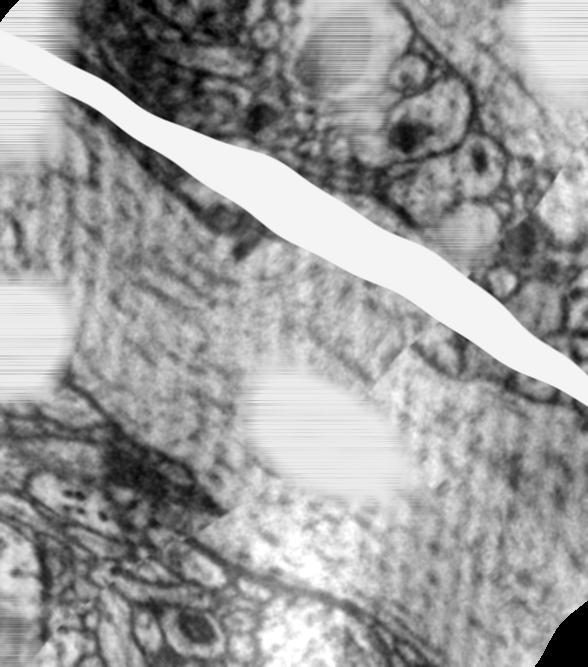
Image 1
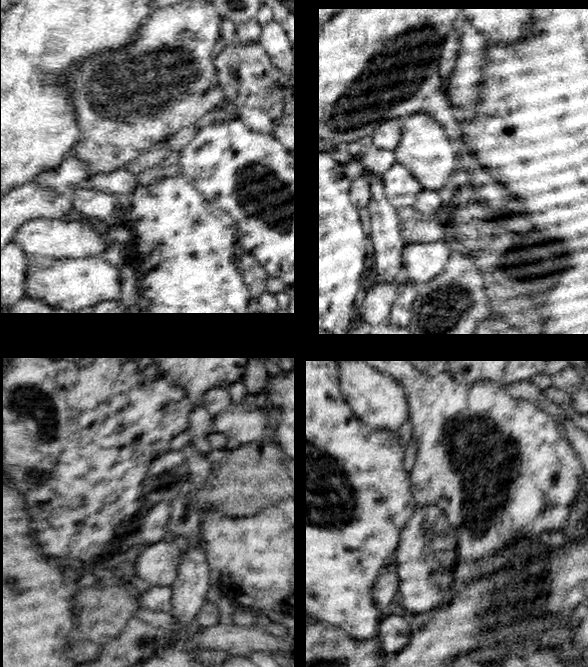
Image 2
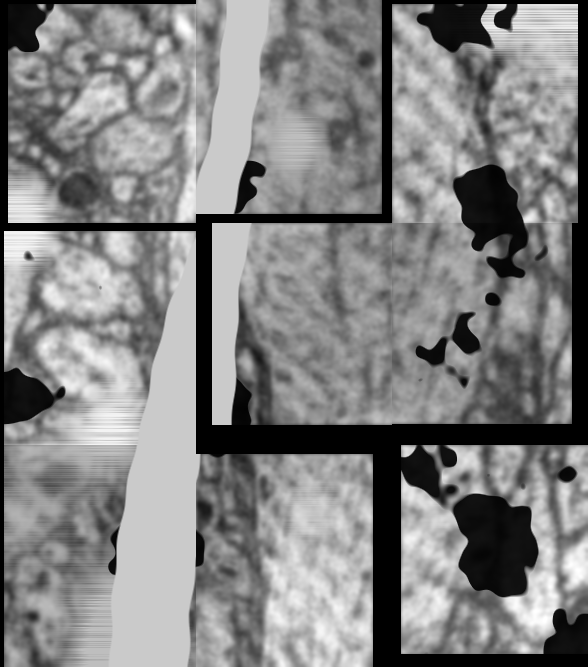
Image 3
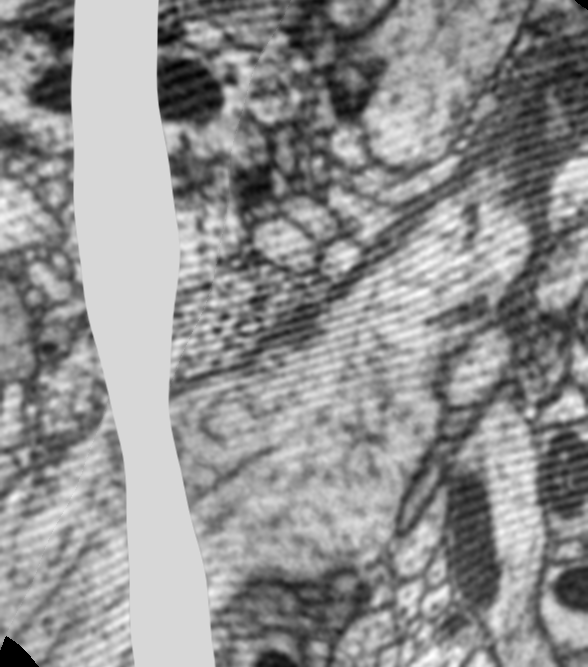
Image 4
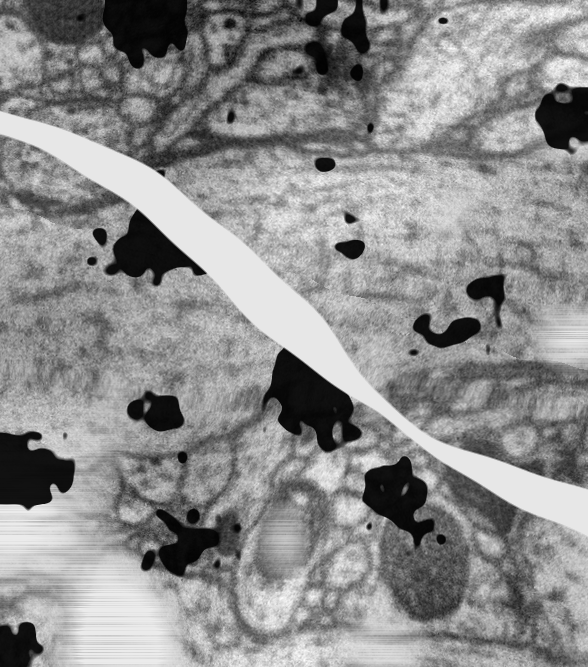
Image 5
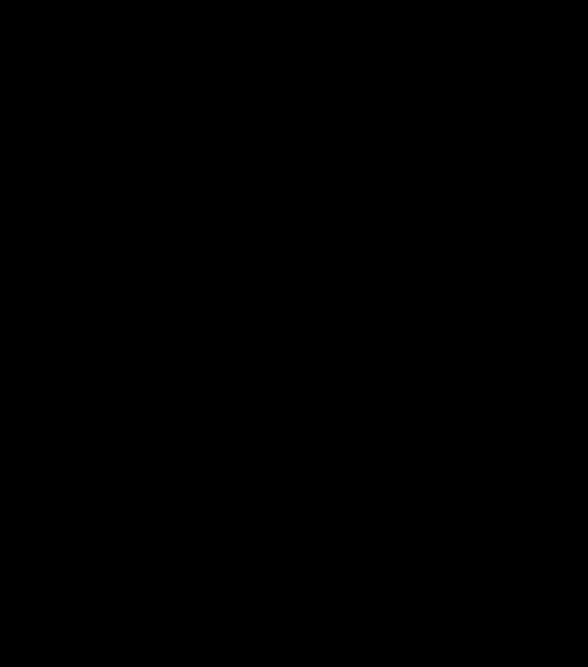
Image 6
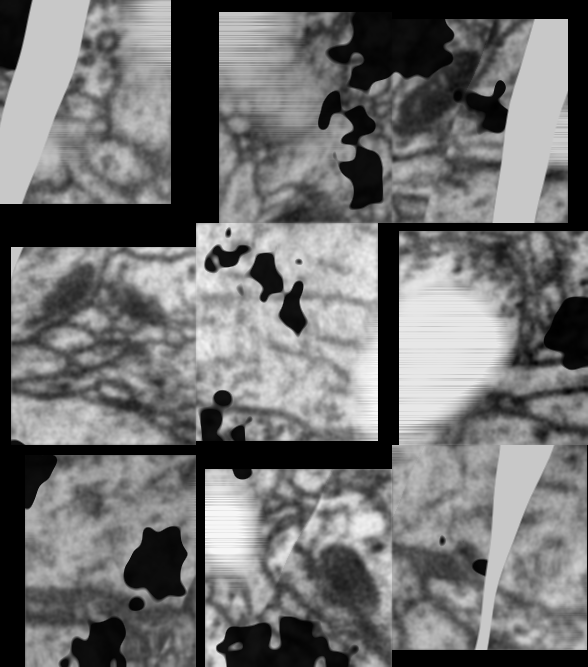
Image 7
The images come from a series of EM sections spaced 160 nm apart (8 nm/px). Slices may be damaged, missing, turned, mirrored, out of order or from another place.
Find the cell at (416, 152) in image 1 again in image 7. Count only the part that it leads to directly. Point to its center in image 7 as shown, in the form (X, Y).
(438, 643)

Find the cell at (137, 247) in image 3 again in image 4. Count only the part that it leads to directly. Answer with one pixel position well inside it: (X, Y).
(41, 274)

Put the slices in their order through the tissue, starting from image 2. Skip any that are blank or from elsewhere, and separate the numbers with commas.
2, 4, 7, 3, 1, 5

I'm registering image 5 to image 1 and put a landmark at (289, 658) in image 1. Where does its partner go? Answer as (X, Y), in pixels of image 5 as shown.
(104, 123)

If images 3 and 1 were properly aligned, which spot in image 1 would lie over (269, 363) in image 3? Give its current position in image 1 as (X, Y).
(302, 256)

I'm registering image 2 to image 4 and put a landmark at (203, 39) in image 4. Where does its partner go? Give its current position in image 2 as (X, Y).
(267, 129)

